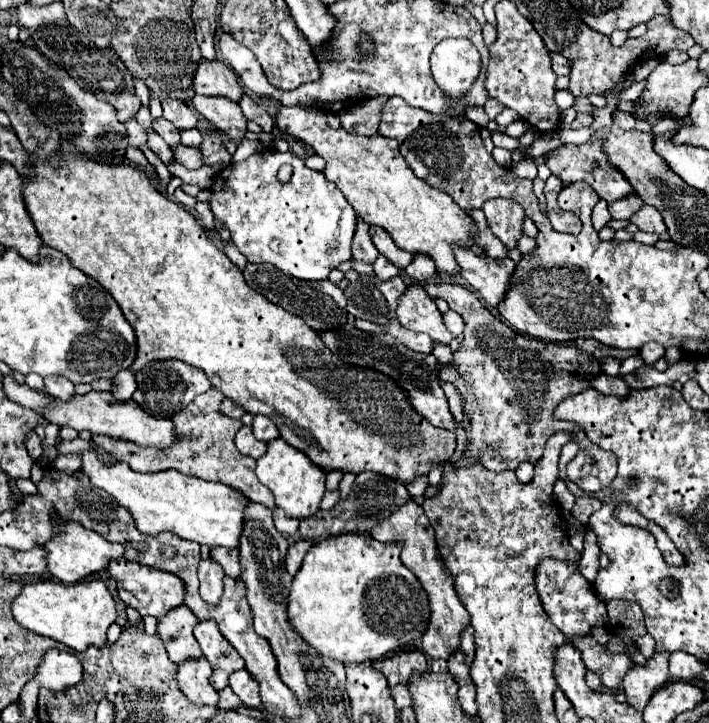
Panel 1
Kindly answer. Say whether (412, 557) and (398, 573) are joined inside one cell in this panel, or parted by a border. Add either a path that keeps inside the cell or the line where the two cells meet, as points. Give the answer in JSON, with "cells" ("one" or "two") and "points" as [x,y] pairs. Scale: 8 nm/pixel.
{"cells":"two","points":[[375,540],[383,543],[403,542],[401,551],[402,562],[406,568],[409,568],[418,577],[424,590],[428,593],[429,599]]}

